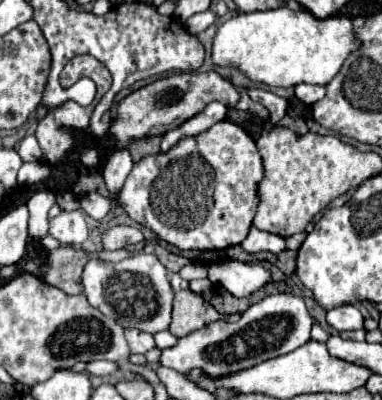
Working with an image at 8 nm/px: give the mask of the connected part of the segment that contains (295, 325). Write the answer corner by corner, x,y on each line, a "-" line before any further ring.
276,293
250,305
236,323
220,319
208,323
200,331
180,337
174,347
162,349
160,363
184,375
188,375
192,369
202,369
208,377
220,379
298,349
310,339
310,327
312,317
304,305
304,299
292,293

